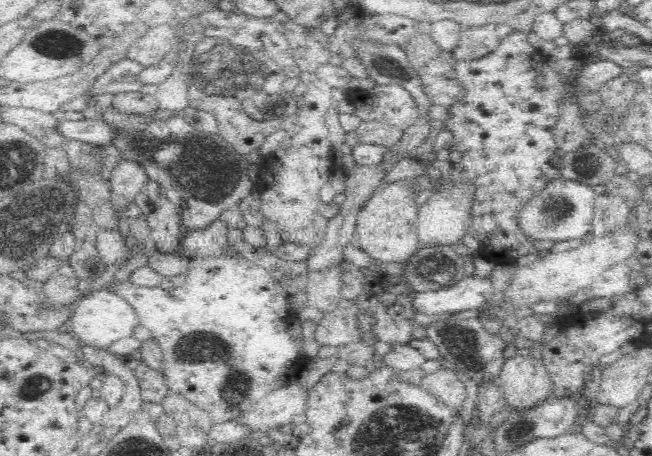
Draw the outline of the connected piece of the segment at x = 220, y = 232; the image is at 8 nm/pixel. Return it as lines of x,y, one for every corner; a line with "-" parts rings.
216,219
206,228
187,232
174,253
188,258
212,256
227,246
228,230
226,223

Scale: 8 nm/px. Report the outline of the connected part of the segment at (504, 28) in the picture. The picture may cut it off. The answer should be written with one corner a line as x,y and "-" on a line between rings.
510,24
462,28
460,42
454,48
455,60
470,61
487,56
486,52
498,48
512,30
515,28
510,28

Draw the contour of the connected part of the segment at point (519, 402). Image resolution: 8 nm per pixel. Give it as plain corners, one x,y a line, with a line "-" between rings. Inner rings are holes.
513,350
508,354
497,383
504,393
507,412
528,409
553,395
546,367
526,352

